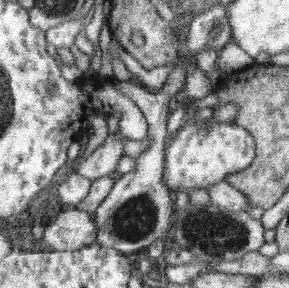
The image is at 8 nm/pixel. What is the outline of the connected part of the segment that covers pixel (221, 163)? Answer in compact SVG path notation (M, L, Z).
M198 120L193 124L183 124L170 136L166 144L164 184L172 194L185 189L207 189L219 182L227 181L231 174L250 168L255 162L258 147L254 135L237 122L213 123L206 125Z

